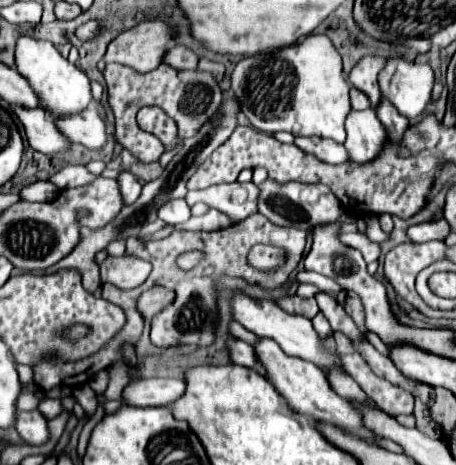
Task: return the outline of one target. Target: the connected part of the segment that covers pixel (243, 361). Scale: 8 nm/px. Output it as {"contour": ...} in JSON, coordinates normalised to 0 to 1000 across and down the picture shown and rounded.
{"contour":[[[502,731],[498,740],[502,740],[507,774],[511,774],[515,783],[524,783],[524,787],[542,787],[542,791],[555,791],[555,796],[564,796],[568,804],[586,809],[586,796],[581,796],[581,787],[568,778],[564,757],[559,757],[555,744],[546,744],[546,740],[533,735],[533,731]]]}

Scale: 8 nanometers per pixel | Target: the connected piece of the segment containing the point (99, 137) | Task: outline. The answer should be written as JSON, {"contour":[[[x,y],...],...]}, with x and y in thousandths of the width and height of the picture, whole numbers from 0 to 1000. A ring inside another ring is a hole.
{"contour":[[[191,232],[178,245],[160,245],[160,254],[143,254],[121,262],[138,288],[169,310],[182,310],[200,323],[221,323],[235,305],[235,288],[226,280],[226,258],[217,254],[208,232]]]}

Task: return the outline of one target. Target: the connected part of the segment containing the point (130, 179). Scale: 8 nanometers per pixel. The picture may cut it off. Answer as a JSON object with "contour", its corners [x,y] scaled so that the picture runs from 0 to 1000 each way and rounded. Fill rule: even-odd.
{"contour":[[[285,370],[261,378],[261,400],[265,400],[265,417],[274,426],[274,439],[292,439],[292,430],[307,422],[311,411],[311,398],[303,383]],[[265,387],[274,387],[274,391],[265,391]]]}

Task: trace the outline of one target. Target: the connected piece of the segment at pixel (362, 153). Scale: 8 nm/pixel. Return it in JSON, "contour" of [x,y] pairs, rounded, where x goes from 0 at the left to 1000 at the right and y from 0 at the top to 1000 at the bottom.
{"contour":[[[818,232],[805,237],[770,237],[765,254],[757,258],[761,301],[757,318],[765,323],[765,335],[783,353],[809,353],[822,340],[831,340],[836,323],[844,318],[844,275],[831,262]]]}

